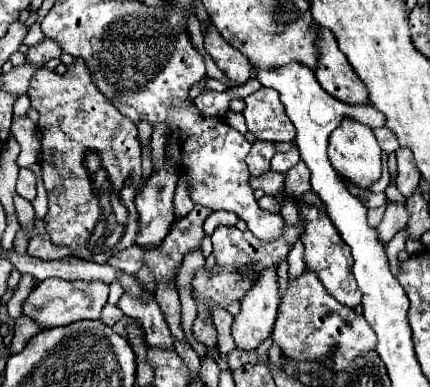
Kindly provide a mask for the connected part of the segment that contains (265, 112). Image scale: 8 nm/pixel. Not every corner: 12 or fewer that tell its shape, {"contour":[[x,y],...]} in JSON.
{"contour":[[274,89],[244,97],[248,131],[294,141],[296,129]]}

